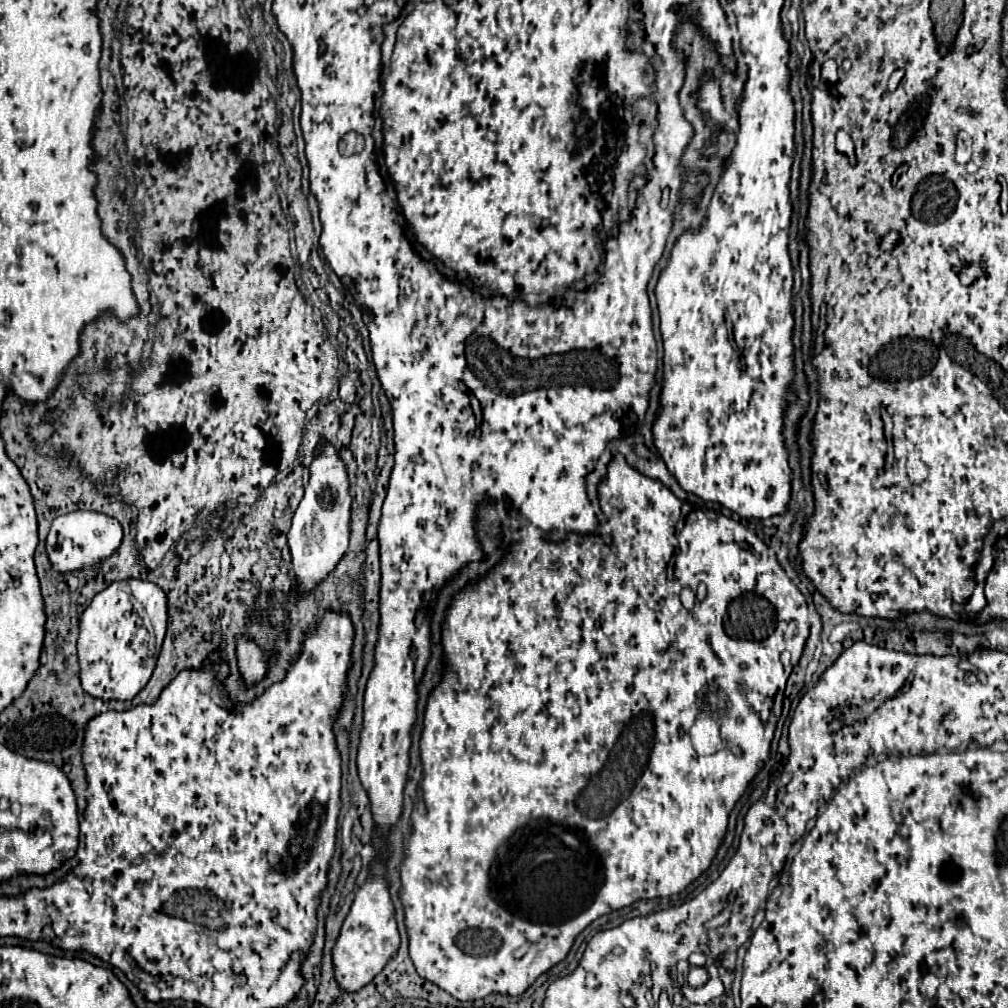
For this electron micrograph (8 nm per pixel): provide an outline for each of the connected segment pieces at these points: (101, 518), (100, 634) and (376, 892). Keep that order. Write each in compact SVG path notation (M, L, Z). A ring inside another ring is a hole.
M73 511L53 521L51 531L47 535L47 555L53 569L61 573L79 571L83 567L95 565L101 559L109 557L119 547L121 537L123 537L123 531L117 519L95 511Z
M139 579L113 581L107 589L97 593L81 615L81 631L77 641L81 685L85 693L103 701L133 699L147 685L153 673L165 629L165 593L157 585ZM145 621L151 621L151 635Z
M373 863L371 875L367 883L359 889L353 907L349 915L343 921L341 933L335 941L333 949L333 971L335 971L335 981L339 989L345 993L355 993L361 987L365 987L391 959L391 955L399 947L399 931L395 923L395 911L393 903L387 891L387 881L385 881L385 871L381 863Z

